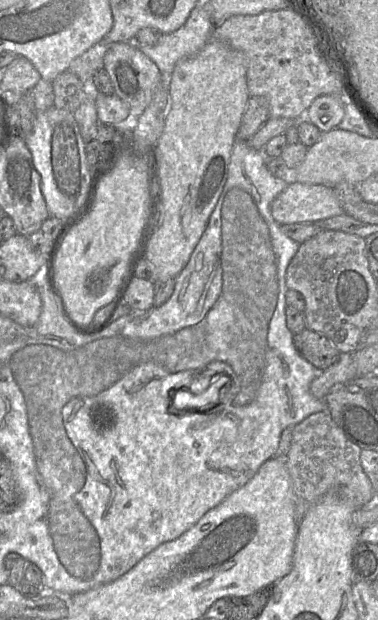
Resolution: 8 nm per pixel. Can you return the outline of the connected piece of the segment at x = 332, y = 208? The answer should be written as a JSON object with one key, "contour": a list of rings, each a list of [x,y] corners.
{"contour":[[[290,181],[272,201],[271,214],[279,224],[315,223],[344,214],[332,186]]]}

